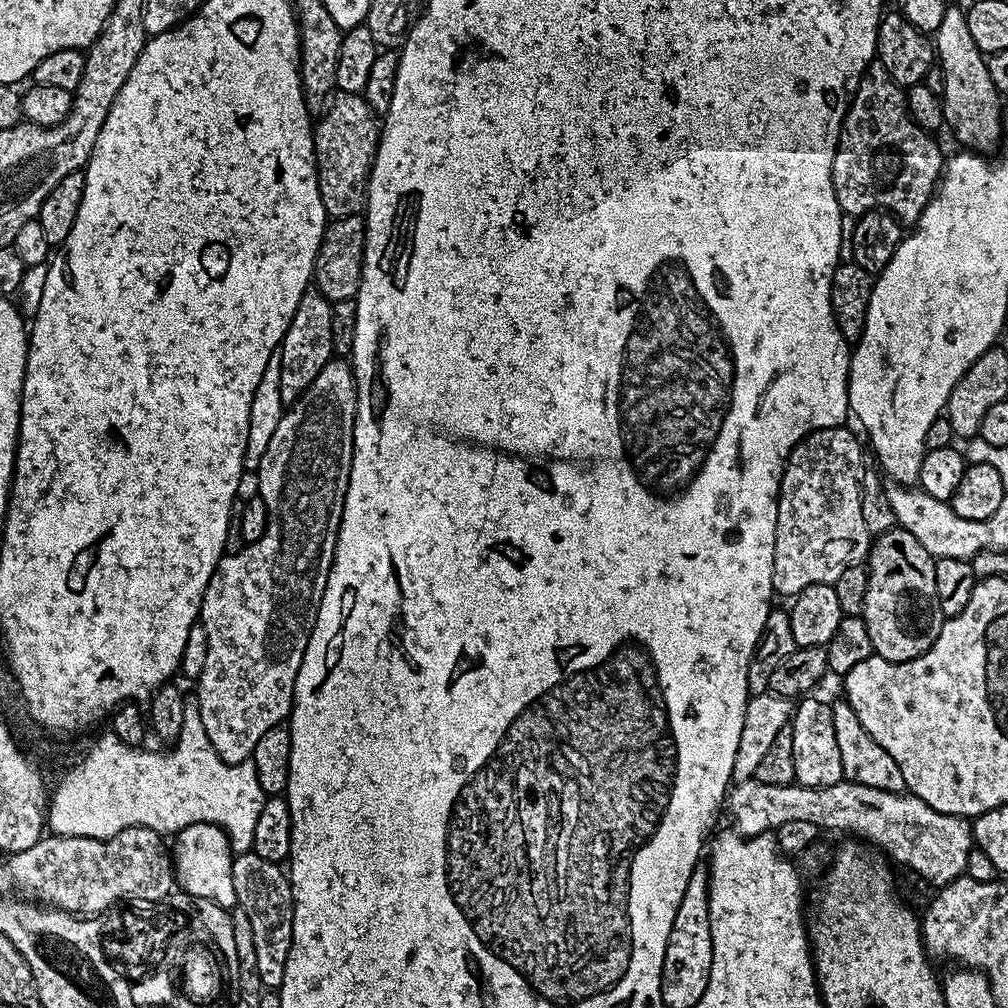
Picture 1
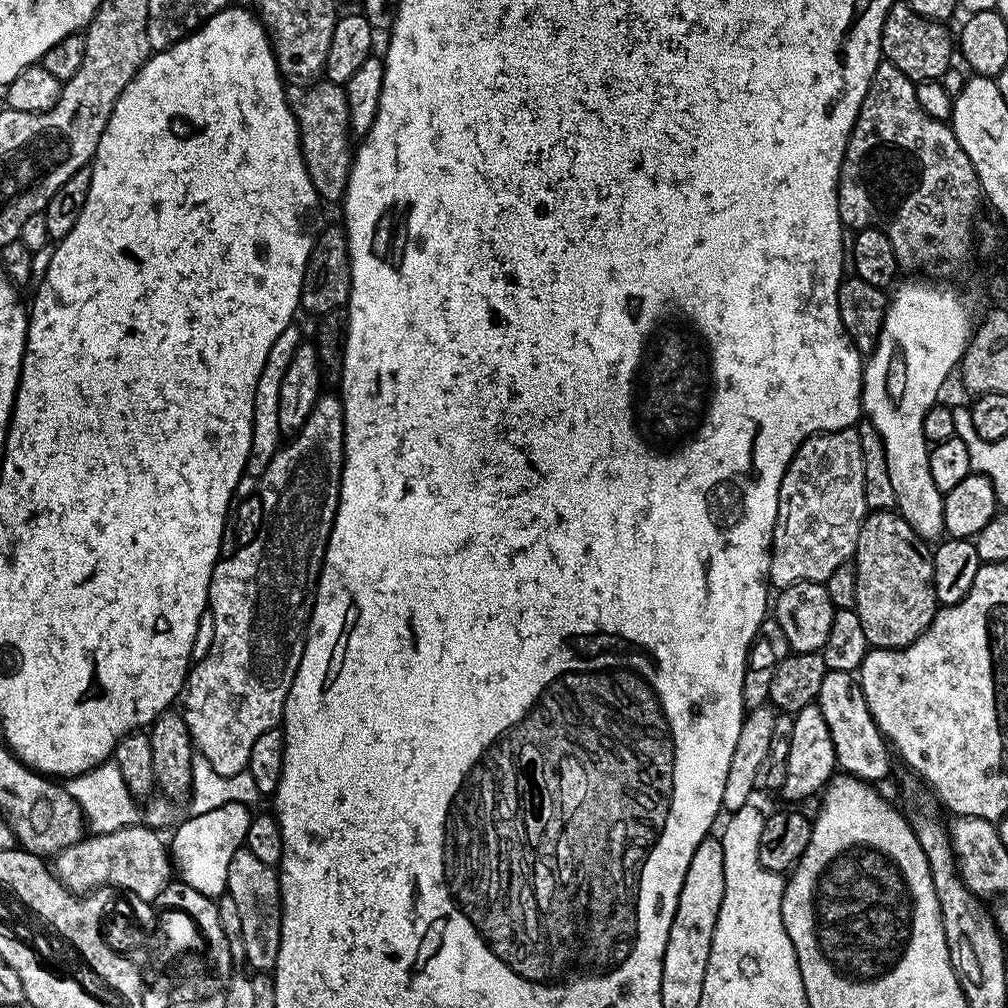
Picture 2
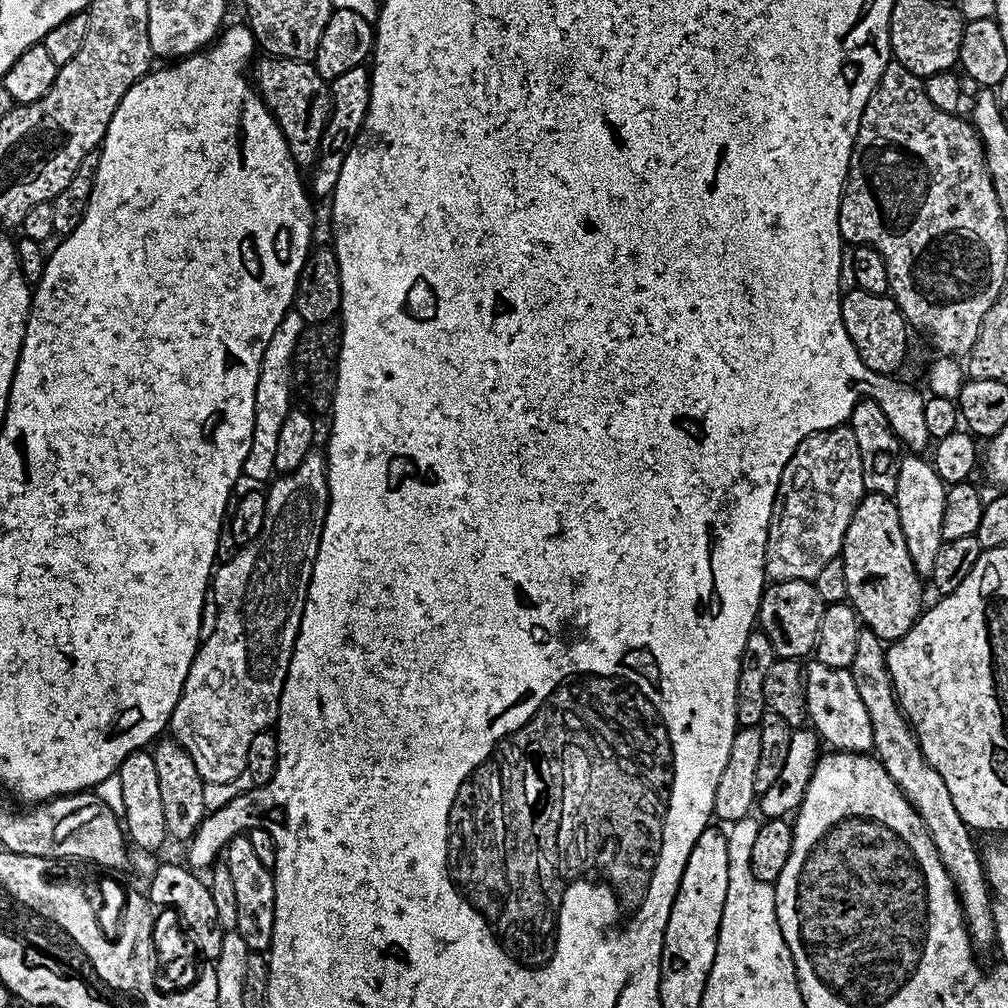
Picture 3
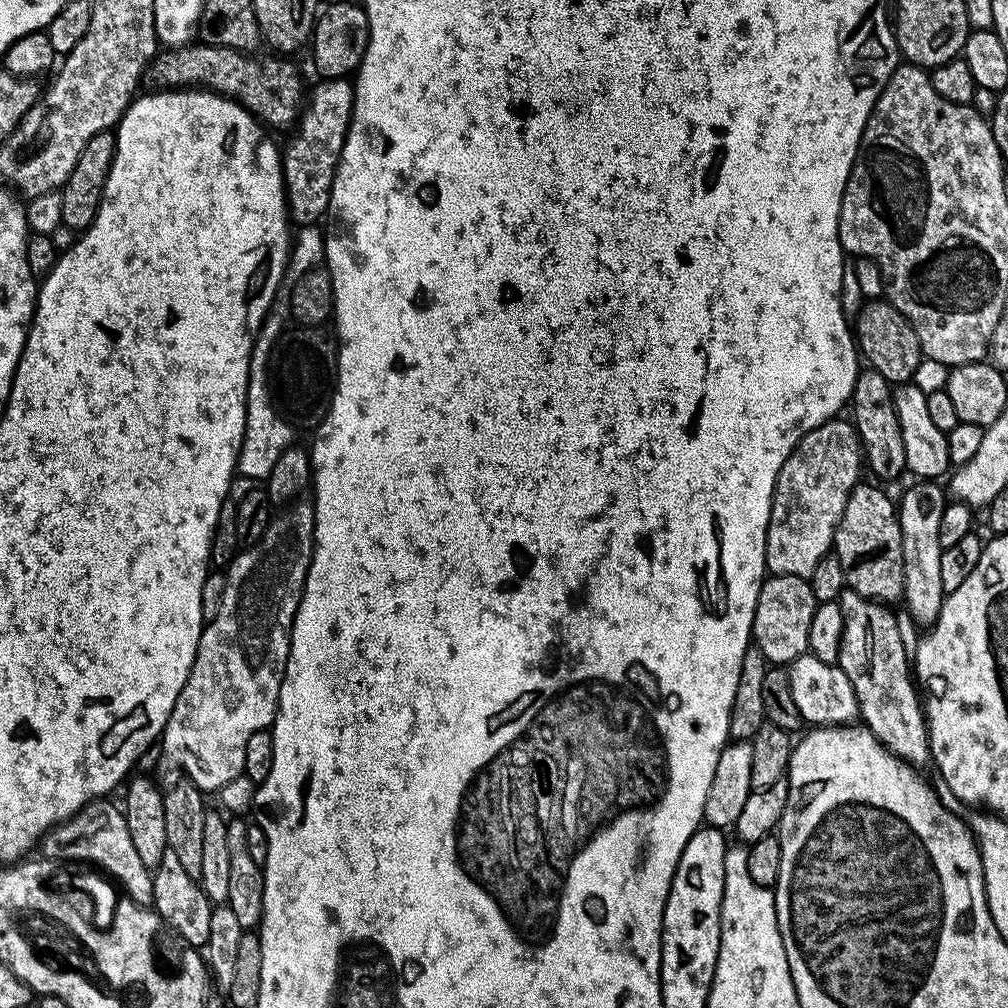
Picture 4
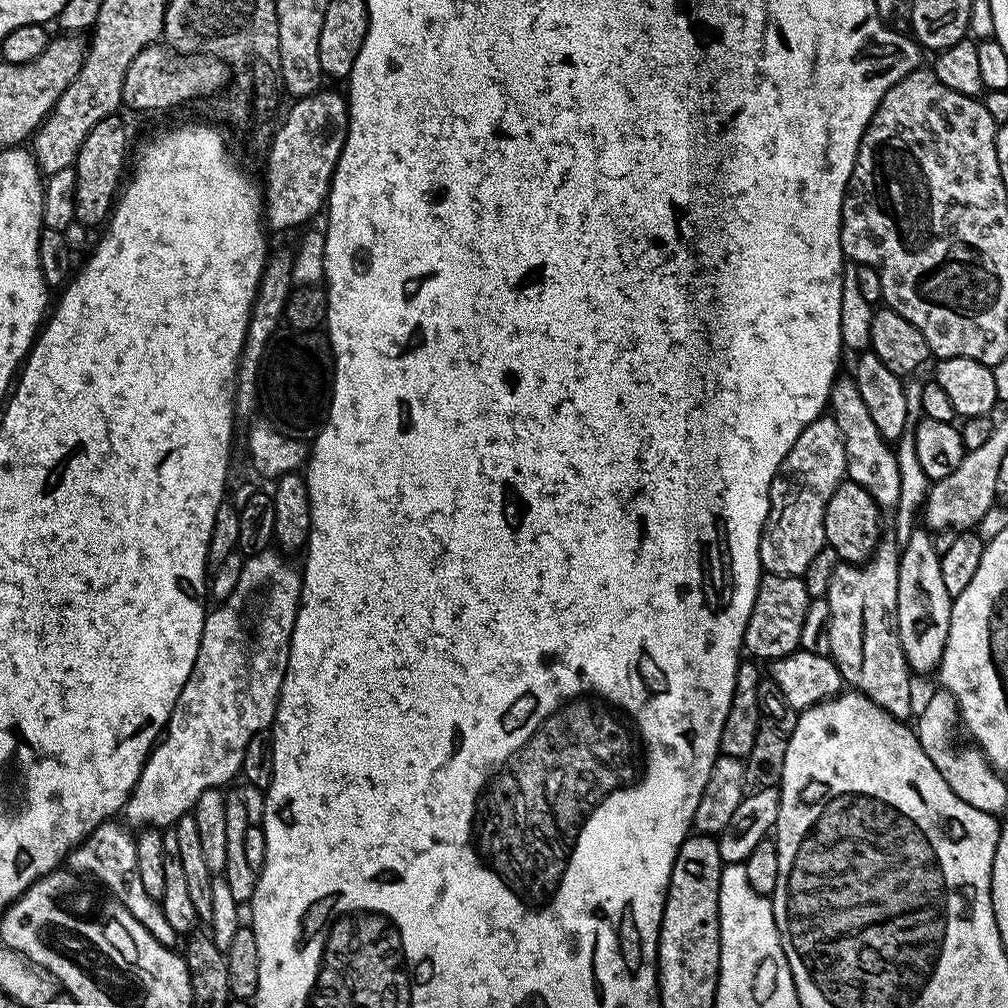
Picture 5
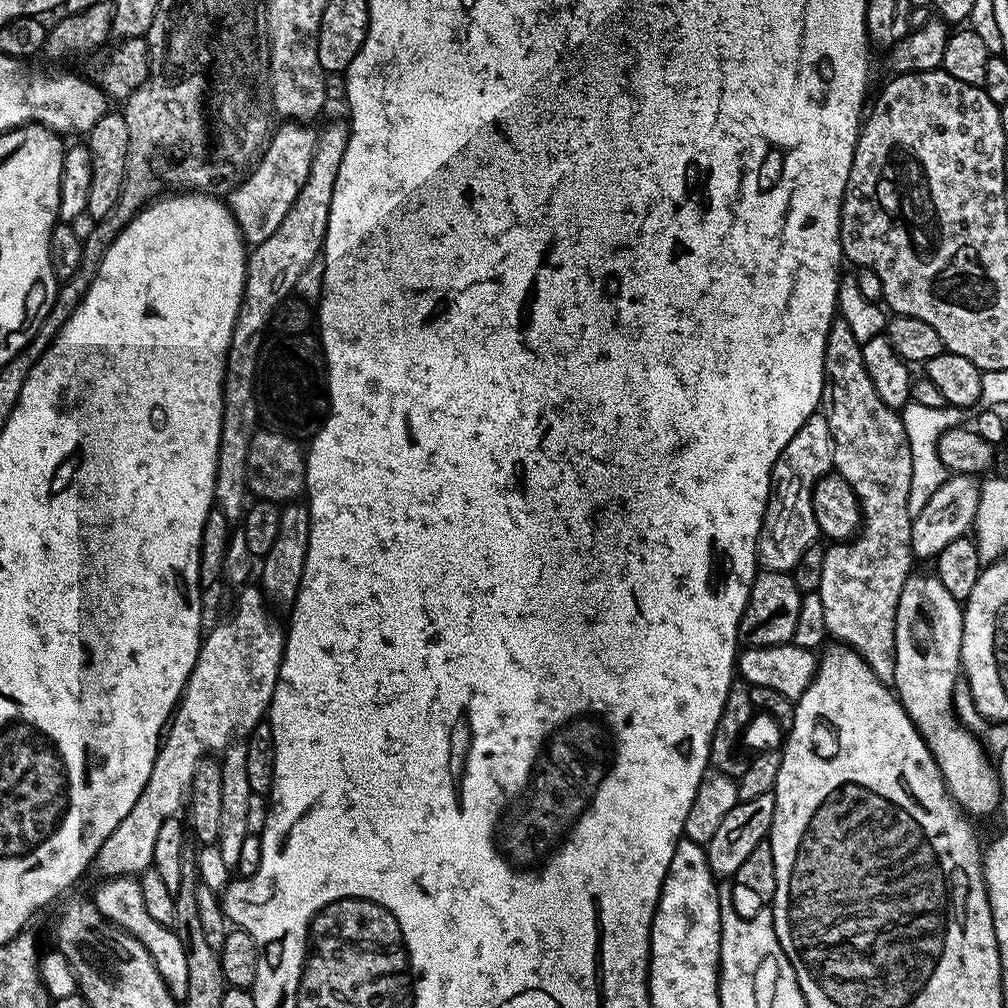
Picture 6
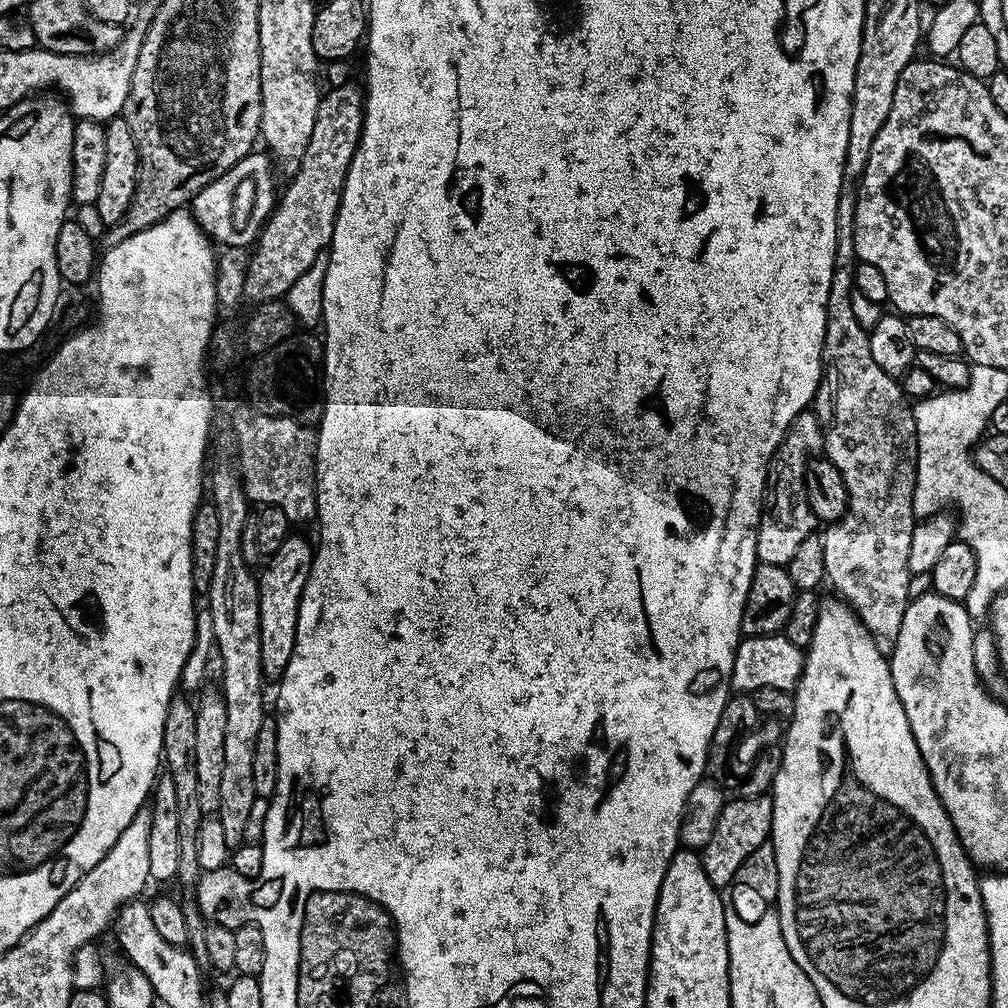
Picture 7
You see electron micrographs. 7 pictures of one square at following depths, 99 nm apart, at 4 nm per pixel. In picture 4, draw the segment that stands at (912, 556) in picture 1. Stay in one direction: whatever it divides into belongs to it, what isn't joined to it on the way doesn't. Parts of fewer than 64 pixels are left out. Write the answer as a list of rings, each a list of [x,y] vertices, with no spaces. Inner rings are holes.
[[[865,482],[857,483],[854,491],[850,494],[850,498],[846,498],[846,510],[842,510],[842,518],[836,527],[836,539],[834,541],[834,552],[838,556],[838,561],[842,564],[842,574],[844,575],[845,585],[851,591],[862,594],[868,600],[879,600],[885,606],[895,605],[895,600],[899,601],[904,595],[904,559],[902,558],[902,534],[900,533],[900,518],[898,515],[898,504],[895,499],[891,500],[886,493],[875,483],[864,484]]]

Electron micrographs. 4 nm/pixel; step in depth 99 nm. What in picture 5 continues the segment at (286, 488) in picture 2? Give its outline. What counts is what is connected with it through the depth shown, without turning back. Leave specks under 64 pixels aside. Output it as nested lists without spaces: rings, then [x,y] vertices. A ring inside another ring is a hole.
[[[269,550],[261,552],[259,556],[250,556],[243,561],[241,574],[238,577],[237,588],[224,601],[215,605],[216,609],[209,611],[204,618],[204,629],[202,638],[198,646],[198,658],[194,658],[194,670],[190,670],[190,678],[186,678],[186,686],[182,686],[182,694],[178,694],[178,702],[174,706],[172,716],[168,720],[168,727],[163,733],[162,739],[149,752],[147,760],[144,762],[144,768],[140,771],[138,782],[134,790],[128,796],[124,803],[123,815],[128,815],[137,826],[147,826],[149,828],[168,830],[175,825],[181,816],[191,813],[193,806],[198,802],[198,794],[202,794],[208,788],[223,789],[224,784],[231,782],[235,776],[238,776],[242,766],[242,758],[246,754],[246,742],[254,738],[254,734],[265,731],[276,718],[276,703],[280,697],[280,687],[282,678],[286,674],[288,665],[288,655],[290,654],[290,642],[292,641],[292,631],[296,621],[296,611],[300,609],[300,582],[302,572],[299,567],[291,564],[289,557],[284,554],[277,554]]]

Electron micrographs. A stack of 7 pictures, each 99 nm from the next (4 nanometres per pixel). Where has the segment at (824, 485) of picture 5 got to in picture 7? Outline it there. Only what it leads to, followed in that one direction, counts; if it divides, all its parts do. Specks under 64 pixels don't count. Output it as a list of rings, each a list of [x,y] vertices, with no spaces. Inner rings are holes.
[[[815,411],[800,412],[794,422],[790,422],[778,450],[768,464],[768,483],[764,486],[760,522],[756,525],[756,559],[759,563],[786,566],[794,558],[802,542],[817,531],[818,521],[810,510],[804,479],[810,454],[820,454],[823,450],[824,435]]]

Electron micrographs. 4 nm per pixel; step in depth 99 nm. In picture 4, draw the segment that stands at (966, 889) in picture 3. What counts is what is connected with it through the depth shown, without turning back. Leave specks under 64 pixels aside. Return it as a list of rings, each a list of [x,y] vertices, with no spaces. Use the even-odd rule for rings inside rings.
[[[851,590],[842,591],[838,603],[844,623],[838,663],[846,678],[850,678],[850,686],[854,686],[854,694],[860,707],[858,716],[863,727],[870,729],[878,738],[878,742],[882,742],[899,760],[913,766],[921,766],[920,764],[924,763],[927,765],[930,760],[928,725],[924,719],[922,696],[910,675],[910,652],[909,649],[908,652],[904,649],[904,636],[896,625],[893,609],[881,604],[879,600],[868,600],[862,594]]]

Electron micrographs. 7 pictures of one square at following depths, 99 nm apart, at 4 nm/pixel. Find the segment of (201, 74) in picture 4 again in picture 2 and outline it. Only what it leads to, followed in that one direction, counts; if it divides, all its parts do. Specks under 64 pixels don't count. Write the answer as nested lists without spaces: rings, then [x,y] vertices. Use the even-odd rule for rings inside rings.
[[[321,78],[314,84],[292,84],[287,89],[288,105],[296,119],[300,131],[300,149],[304,155],[304,165],[310,174],[321,201],[339,205],[344,199],[348,185],[348,175],[352,169],[353,145],[348,145],[350,137],[350,110],[344,93],[344,85]]]

